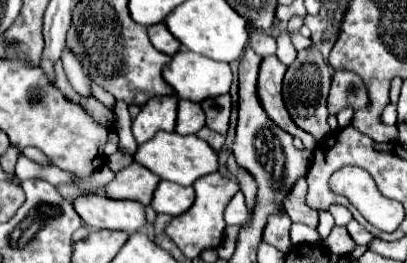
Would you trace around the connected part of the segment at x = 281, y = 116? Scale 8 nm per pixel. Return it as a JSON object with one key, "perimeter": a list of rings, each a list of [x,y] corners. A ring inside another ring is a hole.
{"perimeter":[[[269,57],[263,59],[259,65],[259,79],[257,79],[257,97],[261,101],[261,107],[265,109],[265,113],[269,115],[269,119],[273,119],[283,131],[291,133],[293,137],[299,137],[303,141],[305,147],[309,147],[309,151],[315,149],[317,141],[313,135],[309,135],[307,131],[299,129],[293,119],[289,117],[285,103],[283,103],[283,95],[281,95],[281,83],[283,83],[283,75],[285,75],[285,65],[277,59],[277,57]]]}

